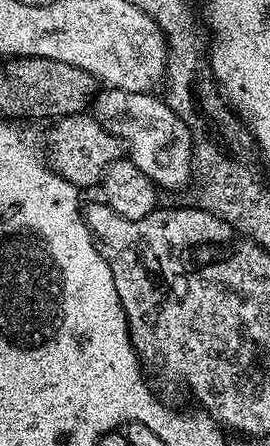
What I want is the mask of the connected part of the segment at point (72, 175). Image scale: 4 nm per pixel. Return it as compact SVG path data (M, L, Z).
M77 112L74 116L60 117L60 119L58 119L50 128L53 129L49 132L47 163L53 171L58 172L67 182L74 184L78 190L93 188L96 184L98 187L98 185L104 181L105 173L108 172L112 164L114 164L116 160L122 159L123 145L121 141L112 136L111 133L98 122L96 115Z

